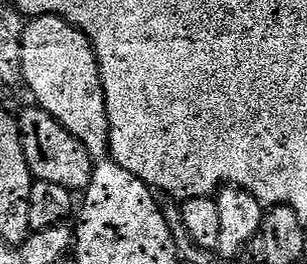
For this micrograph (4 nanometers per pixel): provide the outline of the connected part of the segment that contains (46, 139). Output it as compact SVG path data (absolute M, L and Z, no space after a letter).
M29 105L29 110L18 114L20 123L20 139L22 152L26 152L26 164L30 168L33 179L46 184L58 184L62 188L73 192L87 190L92 179L94 160L90 152L66 128L62 128L39 106Z

